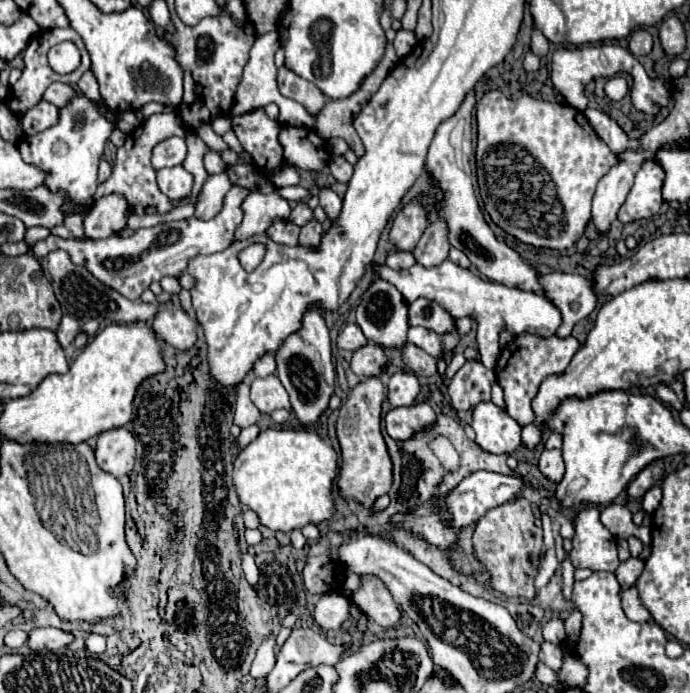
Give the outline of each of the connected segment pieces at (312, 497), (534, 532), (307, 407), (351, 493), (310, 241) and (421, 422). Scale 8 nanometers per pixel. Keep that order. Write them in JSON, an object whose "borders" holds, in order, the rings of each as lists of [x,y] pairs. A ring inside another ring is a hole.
{"borders":[[[[273,428],[263,430],[247,448],[239,450],[233,462],[233,486],[241,504],[253,510],[263,526],[283,532],[291,532],[307,524],[319,524],[333,516],[335,506],[331,498],[331,488],[335,476],[337,476],[335,450],[327,446],[315,432],[307,430],[273,430]]],[[[519,496],[497,508],[491,508],[475,528],[473,552],[483,568],[491,574],[491,586],[497,592],[535,600],[535,576],[543,558],[543,530],[535,526],[527,498]]],[[[311,308],[305,314],[303,328],[285,340],[285,344],[275,354],[275,360],[277,360],[277,376],[289,394],[291,410],[295,412],[297,420],[305,426],[315,424],[319,416],[329,408],[329,398],[333,396],[337,376],[331,354],[329,330],[319,310]]],[[[379,376],[365,378],[351,390],[337,418],[337,438],[343,456],[337,488],[341,498],[345,500],[353,498],[363,508],[369,508],[375,502],[375,498],[389,492],[389,484],[393,484],[393,464],[389,460],[389,450],[385,448],[385,440],[381,434],[383,396],[385,396],[385,386],[381,378]]],[[[313,218],[313,220],[309,220],[309,222],[301,228],[299,244],[303,244],[303,246],[311,246],[311,248],[313,248],[313,246],[319,244],[321,234],[323,234],[323,228],[321,228],[321,224]]],[[[415,404],[409,408],[393,408],[385,416],[387,434],[393,440],[409,440],[413,432],[421,432],[435,424],[435,412],[429,404]]]]}

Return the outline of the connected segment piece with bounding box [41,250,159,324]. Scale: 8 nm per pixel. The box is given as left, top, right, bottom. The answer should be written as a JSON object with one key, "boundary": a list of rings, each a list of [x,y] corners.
{"boundary":[[[55,250],[51,254],[47,254],[45,258],[41,258],[41,268],[47,276],[47,280],[51,282],[55,296],[59,300],[59,304],[77,320],[111,320],[111,322],[137,322],[139,324],[151,324],[155,314],[159,312],[157,304],[145,304],[145,302],[133,302],[127,300],[125,296],[121,296],[119,292],[115,292],[113,288],[101,284],[89,270],[85,270],[83,266],[75,266],[69,258],[67,252],[63,250]]]}

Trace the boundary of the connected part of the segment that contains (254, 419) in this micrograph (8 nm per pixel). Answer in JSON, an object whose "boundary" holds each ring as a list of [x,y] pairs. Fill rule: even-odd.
{"boundary":[[[239,384],[237,386],[237,410],[235,410],[235,424],[241,428],[247,428],[251,424],[261,422],[263,414],[255,408],[255,404],[249,398],[249,386]]]}

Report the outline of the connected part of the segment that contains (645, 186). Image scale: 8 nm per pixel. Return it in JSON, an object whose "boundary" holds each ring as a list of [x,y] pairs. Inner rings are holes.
{"boundary":[[[647,160],[645,164],[641,164],[635,176],[635,184],[619,212],[619,220],[627,224],[657,214],[663,204],[661,198],[663,180],[665,180],[665,172],[661,164],[657,164],[657,160]]]}

